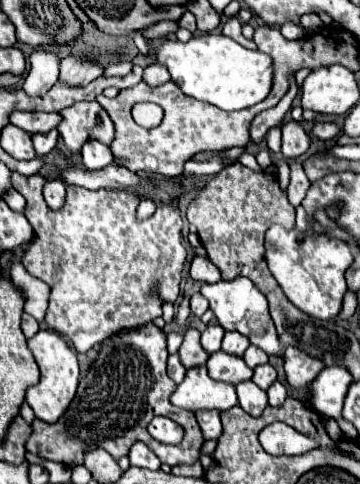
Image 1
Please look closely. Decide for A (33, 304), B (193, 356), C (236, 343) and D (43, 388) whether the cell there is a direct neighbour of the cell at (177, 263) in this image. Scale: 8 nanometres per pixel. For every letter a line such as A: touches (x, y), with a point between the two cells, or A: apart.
A: touches (43, 282)
B: apart
C: apart
D: touches (62, 335)

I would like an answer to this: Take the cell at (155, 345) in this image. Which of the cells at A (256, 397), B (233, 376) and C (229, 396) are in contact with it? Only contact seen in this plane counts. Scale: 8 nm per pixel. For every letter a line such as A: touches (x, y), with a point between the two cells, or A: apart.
A: apart
B: apart
C: touches (175, 405)

